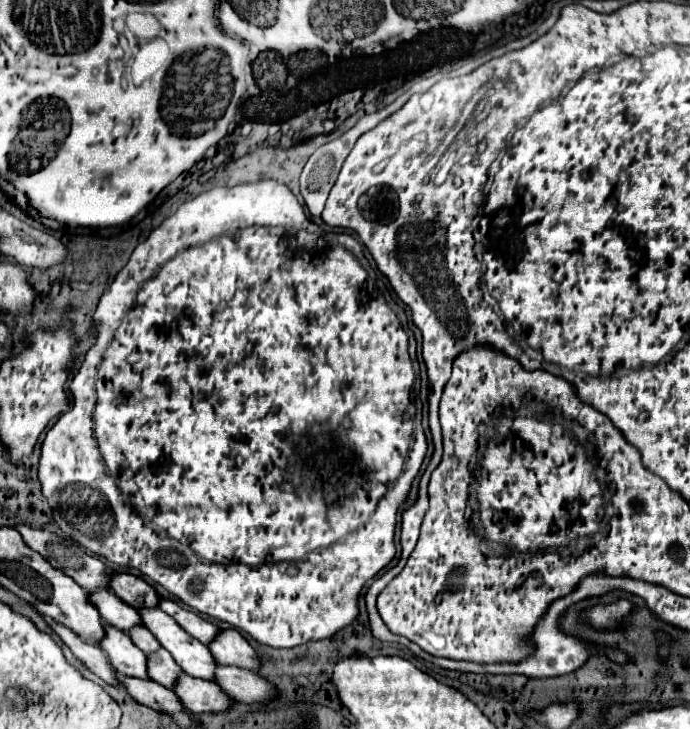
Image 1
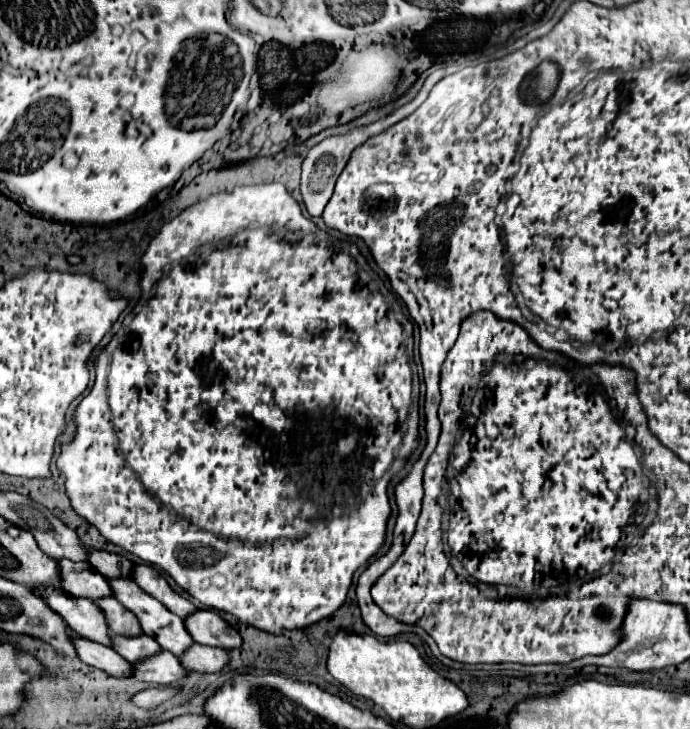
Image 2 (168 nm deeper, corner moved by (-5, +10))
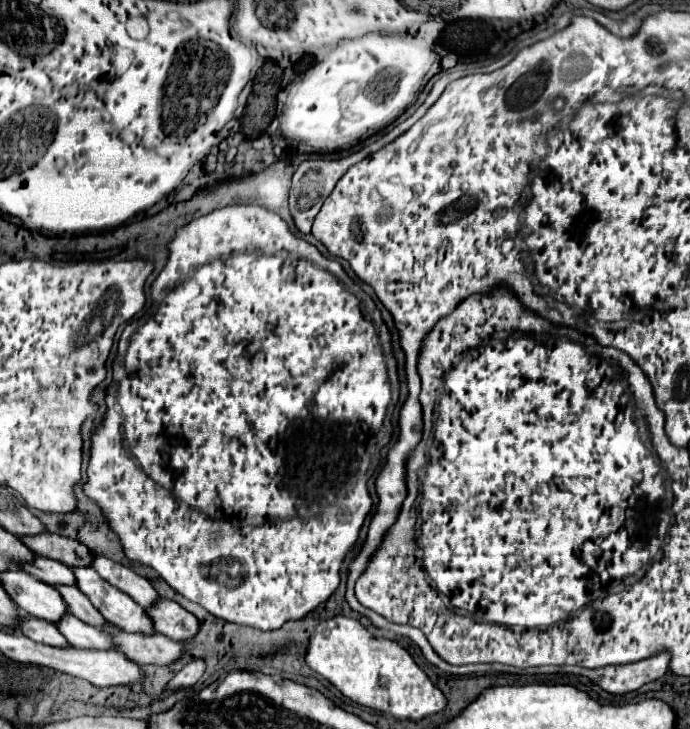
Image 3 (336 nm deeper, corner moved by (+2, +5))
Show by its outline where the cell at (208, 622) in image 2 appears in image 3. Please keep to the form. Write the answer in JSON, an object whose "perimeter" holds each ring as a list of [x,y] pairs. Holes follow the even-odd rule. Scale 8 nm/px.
{"perimeter":[[[159,598],[153,606],[145,608],[145,612],[153,620],[155,632],[169,636],[171,640],[193,638],[199,630],[199,620],[173,600]]]}

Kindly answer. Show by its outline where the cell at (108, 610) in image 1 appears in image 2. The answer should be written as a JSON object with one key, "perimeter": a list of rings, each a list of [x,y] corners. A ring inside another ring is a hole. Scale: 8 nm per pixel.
{"perimeter":[[[58,561],[62,573],[62,589],[72,597],[84,597],[92,601],[100,601],[100,597],[112,597],[112,589],[108,589],[108,581],[104,575],[96,573],[88,563],[74,561]]]}

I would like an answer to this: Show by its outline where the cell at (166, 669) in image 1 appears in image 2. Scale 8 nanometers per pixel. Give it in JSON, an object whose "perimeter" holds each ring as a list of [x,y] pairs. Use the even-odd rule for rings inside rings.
{"perimeter":[[[114,635],[114,651],[118,651],[130,663],[136,663],[136,661],[142,661],[144,657],[152,657],[152,655],[160,653],[162,649],[148,635],[142,635],[142,637]]]}

